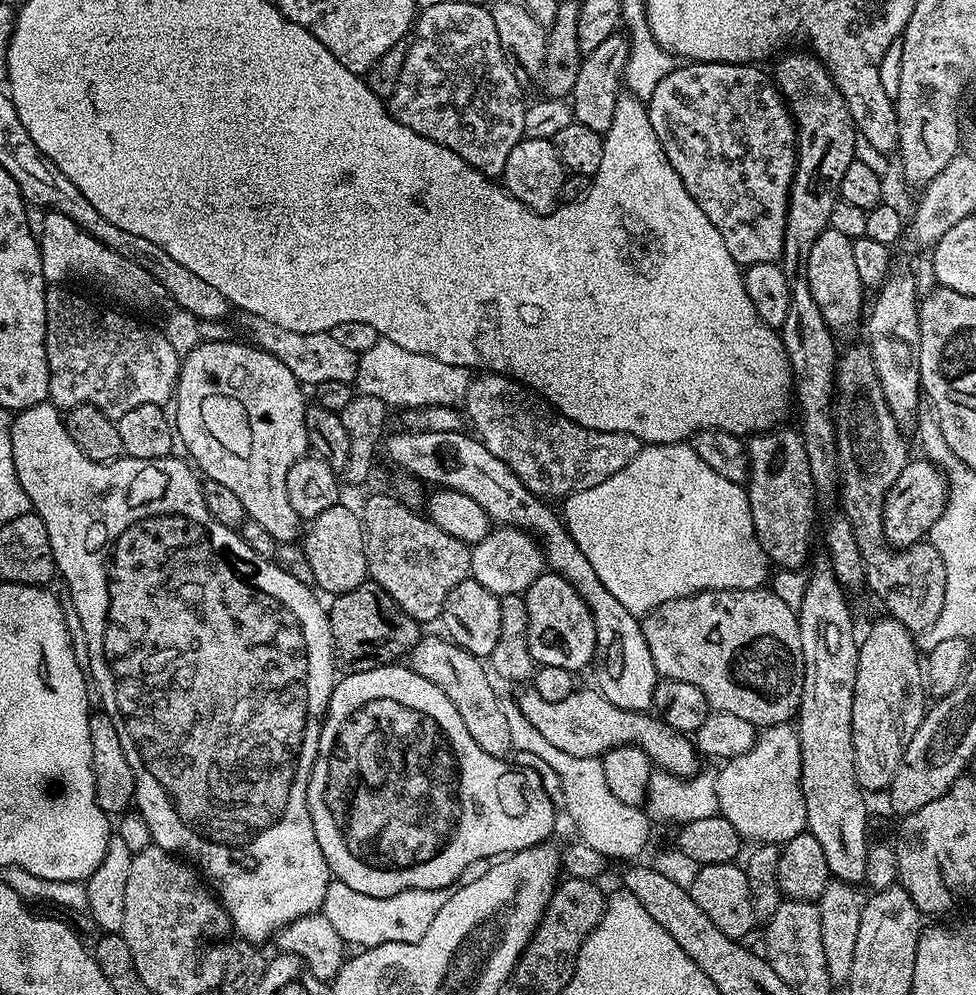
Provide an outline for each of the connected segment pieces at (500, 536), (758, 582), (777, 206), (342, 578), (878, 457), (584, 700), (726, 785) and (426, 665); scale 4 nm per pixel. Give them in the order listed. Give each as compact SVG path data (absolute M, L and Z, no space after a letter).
M493 527L492 532L486 534L486 538L482 538L482 542L471 545L471 550L471 579L486 586L490 594L498 597L523 594L546 571L544 549L540 547L535 536L531 536L529 532L523 532L520 528Z
M691 443L644 444L640 452L634 454L630 463L622 466L622 470L618 470L618 474L610 474L610 478L606 478L606 482L598 482L598 486L590 486L590 490L578 490L572 493L563 501L563 504L562 519L568 528L568 533L574 538L574 542L578 542L578 550L582 550L582 554L586 554L586 558L590 558L590 566L594 566L594 574L598 574L598 578L602 578L602 586L606 586L606 590L610 590L610 594L614 594L614 598L618 598L618 602L622 602L622 606L626 606L626 610L630 610L638 618L653 612L667 600L692 596L696 592L713 588L730 588L732 590L763 588L769 579L770 561L756 537L754 518L750 514L750 498L747 487L744 484L730 482L726 478L722 478L722 474L710 470L710 466L706 466L706 462L702 462L702 458L698 458L698 454L694 454Z
M684 62L679 66L673 67L672 72L666 74L666 78L662 78L662 82L658 82L658 86L654 86L654 94L646 102L650 126L654 126L654 134L658 134L658 142L662 146L662 150L666 154L670 166L674 166L678 178L682 178L682 186L686 186L690 198L694 198L694 202L698 202L698 206L702 206L702 214L706 214L706 218L710 218L710 222L714 222L718 234L722 234L722 242L726 242L726 250L730 250L730 258L734 258L734 262L741 266L761 264L762 262L775 264L779 261L782 254L782 246L784 245L784 226L786 224L786 214L788 213L788 191L792 189L792 179L794 178L794 170L796 169L796 121L792 119L792 114L788 111L788 106L784 103L784 98L780 95L780 90L776 87L773 77L769 73L767 76L760 68L763 67L756 64L697 64L695 62Z
M337 502L334 506L330 506L330 510L322 510L322 514L311 520L303 537L303 544L308 568L312 571L311 583L321 593L339 594L346 590L354 590L354 586L363 584L369 579L364 549L364 521L357 509L355 512L354 509L347 508L344 502Z
M867 347L843 349L842 355L839 357L836 365L836 394L834 397L834 419L836 422L836 445L838 446L838 462L840 463L840 487L838 489L838 501L844 507L842 512L843 519L849 520L852 524L852 532L856 535L856 541L860 547L860 556L864 560L864 578L866 588L876 592L878 599L884 603L884 608L891 619L902 622L902 626L906 626L914 634L922 634L926 630L930 630L930 626L934 626L934 622L938 622L938 614L942 614L942 602L946 602L946 566L942 562L942 554L938 554L938 550L930 542L921 542L911 544L908 548L894 548L887 543L884 538L884 495L890 490L890 486L894 486L894 482L898 478L898 474L902 474L902 470L907 466L910 453L908 453L908 444L904 441L901 425L897 424L896 419L890 414L890 410L886 406L886 398L882 394L882 386L878 382L878 374L874 370L874 362L872 361L872 353Z
M528 686L521 696L515 697L515 701L522 714L526 714L526 722L530 722L534 730L539 730L546 742L558 746L558 750L566 750L566 754L574 754L578 758L600 758L610 750L632 744L635 748L641 748L657 769L675 778L697 775L696 745L685 733L674 731L663 720L648 712L622 710L598 690L583 688L572 692L570 698L562 698L562 702L546 702L538 690Z
M791 723L775 724L773 728L763 729L749 752L727 761L721 768L724 769L716 772L719 815L724 816L745 841L783 846L790 838L807 829L806 802L800 785L800 734Z
M421 635L406 657L407 667L422 674L426 682L434 682L434 686L438 686L442 694L446 694L446 698L454 702L454 710L462 714L462 722L466 730L470 730L470 738L474 738L474 742L478 742L478 746L482 746L486 754L507 757L513 751L510 729L506 723L501 697L496 697L496 692L488 681L489 673L486 668L484 673L484 668L480 665L483 664L481 657L470 654L443 635L440 636Z

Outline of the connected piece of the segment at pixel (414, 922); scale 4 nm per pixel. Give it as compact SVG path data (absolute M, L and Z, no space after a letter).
M335 878L329 879L326 886L326 898L322 915L338 930L345 945L360 944L361 949L382 946L386 942L418 942L430 922L434 922L438 910L442 910L448 897L449 889L438 890L402 890L390 898L370 898L370 894L358 894L350 890L346 882Z

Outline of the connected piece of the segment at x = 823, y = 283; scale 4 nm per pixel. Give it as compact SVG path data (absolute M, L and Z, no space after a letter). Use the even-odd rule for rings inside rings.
M825 228L810 250L807 266L807 280L811 294L828 326L834 330L854 325L860 314L863 315L862 302L866 286L861 282L858 272L855 243L833 228Z

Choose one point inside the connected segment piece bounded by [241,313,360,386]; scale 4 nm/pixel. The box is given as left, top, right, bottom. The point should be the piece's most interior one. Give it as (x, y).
(314, 358)

